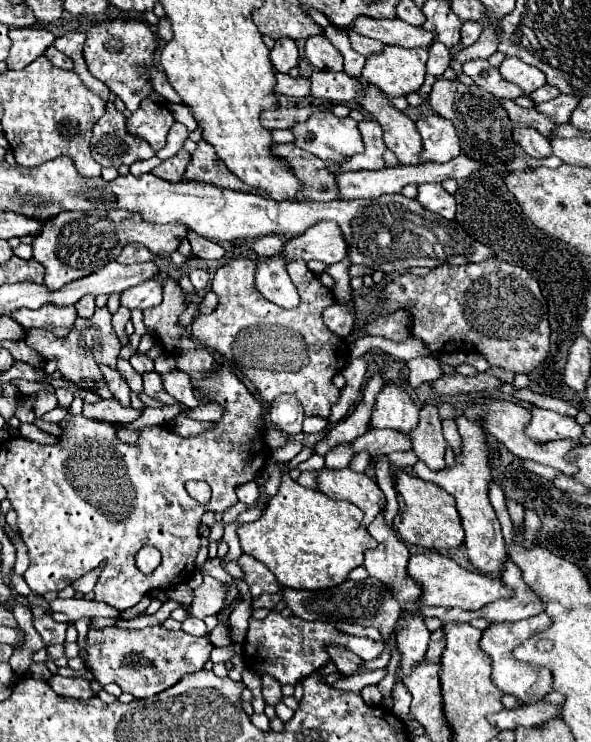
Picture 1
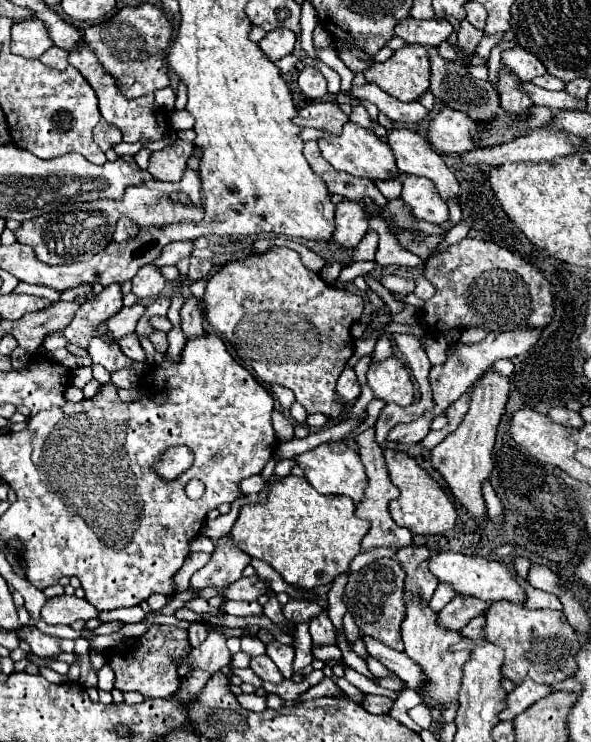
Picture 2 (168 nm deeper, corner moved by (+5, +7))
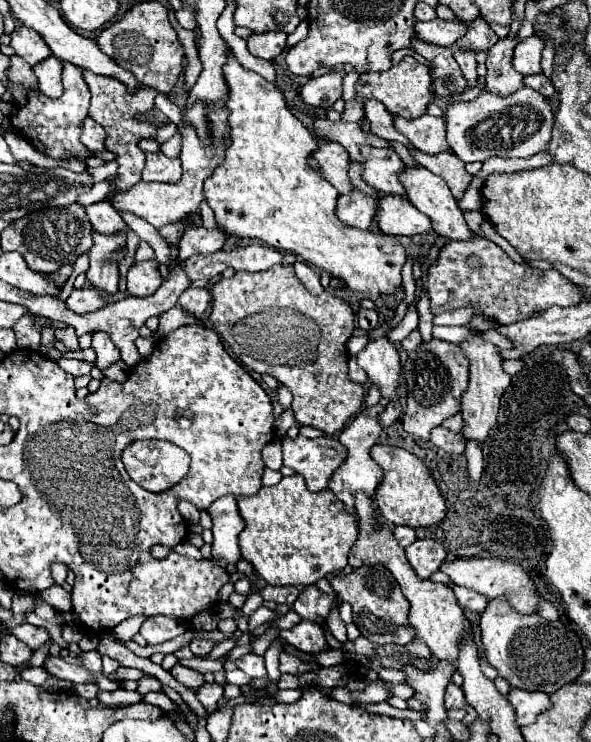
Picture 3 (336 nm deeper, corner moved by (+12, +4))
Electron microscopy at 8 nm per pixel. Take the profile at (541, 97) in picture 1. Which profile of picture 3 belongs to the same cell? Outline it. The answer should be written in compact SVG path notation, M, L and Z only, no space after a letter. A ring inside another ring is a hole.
M538 74L538 76L524 76L524 82L526 82L526 86L530 86L532 90L536 90L536 92L540 92L540 94L544 94L544 96L554 96L554 86L552 86L552 82L544 76L544 74Z

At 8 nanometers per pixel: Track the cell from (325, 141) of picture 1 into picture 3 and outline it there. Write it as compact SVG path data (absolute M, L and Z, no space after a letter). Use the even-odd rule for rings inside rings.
M360 146L360 154L364 158L362 162L362 178L366 184L376 188L382 194L400 194L406 196L404 186L398 182L398 172L402 170L402 160L392 148L374 148L374 146Z

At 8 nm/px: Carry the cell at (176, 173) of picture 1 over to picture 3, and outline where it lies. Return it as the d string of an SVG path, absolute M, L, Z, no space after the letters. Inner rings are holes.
M162 152L146 154L146 168L142 172L142 180L146 182L178 182L182 176L180 158L168 158Z

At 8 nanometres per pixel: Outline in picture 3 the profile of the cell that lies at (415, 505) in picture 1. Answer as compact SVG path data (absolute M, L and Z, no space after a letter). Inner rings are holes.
M378 444L372 448L370 454L376 460L376 464L384 470L384 478L376 490L376 506L388 524L428 528L440 524L446 518L446 506L440 496L440 490L420 458L402 448Z

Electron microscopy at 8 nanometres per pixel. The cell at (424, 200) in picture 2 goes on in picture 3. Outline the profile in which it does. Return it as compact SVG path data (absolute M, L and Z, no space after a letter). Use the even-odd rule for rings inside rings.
M388 194L380 200L380 216L378 226L384 234L424 234L432 228L432 220L426 214L420 214L412 202L404 202L404 198L396 198Z

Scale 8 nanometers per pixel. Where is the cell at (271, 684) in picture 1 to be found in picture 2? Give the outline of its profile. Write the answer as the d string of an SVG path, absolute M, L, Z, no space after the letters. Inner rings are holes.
M259 655L259 657L253 657L251 659L251 665L249 665L263 681L271 681L271 683L281 683L283 681L283 675L281 671L277 669L277 665L271 661L269 655Z

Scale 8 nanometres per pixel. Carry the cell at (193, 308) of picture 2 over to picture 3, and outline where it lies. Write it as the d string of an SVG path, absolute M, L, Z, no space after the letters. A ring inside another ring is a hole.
M186 290L178 300L178 306L184 308L186 312L192 312L194 318L200 318L208 308L208 304L210 304L208 290Z

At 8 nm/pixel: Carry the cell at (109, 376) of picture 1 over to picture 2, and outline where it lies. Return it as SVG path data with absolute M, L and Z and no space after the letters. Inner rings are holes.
M93 337L91 343L89 343L89 347L87 347L87 351L89 351L93 363L103 365L109 373L113 373L117 369L125 369L125 367L135 367L139 373L143 373L147 369L143 363L135 363L129 357L125 357L117 341L107 343L101 337Z

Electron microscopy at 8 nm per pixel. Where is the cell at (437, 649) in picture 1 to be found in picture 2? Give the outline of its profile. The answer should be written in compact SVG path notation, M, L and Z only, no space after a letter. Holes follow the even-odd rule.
M455 595L441 611L439 611L439 623L449 629L463 629L473 617L481 615L489 607L487 601L467 597L467 595Z

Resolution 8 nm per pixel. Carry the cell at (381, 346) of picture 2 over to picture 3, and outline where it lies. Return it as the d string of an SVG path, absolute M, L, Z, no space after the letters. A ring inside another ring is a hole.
M412 304L410 310L408 310L408 314L404 316L404 320L402 320L394 330L390 330L388 340L394 340L394 342L404 340L416 326L418 326L418 312L416 312L416 306Z

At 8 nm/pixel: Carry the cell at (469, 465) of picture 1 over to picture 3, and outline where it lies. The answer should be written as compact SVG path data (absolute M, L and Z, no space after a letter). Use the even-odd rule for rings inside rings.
M472 336L460 346L466 358L470 360L470 384L468 384L468 390L462 394L464 426L460 430L460 436L466 442L484 442L490 428L496 424L498 410L500 410L500 398L510 384L510 376L502 368L502 358L498 356L498 348L490 344L488 340L482 340L480 336Z

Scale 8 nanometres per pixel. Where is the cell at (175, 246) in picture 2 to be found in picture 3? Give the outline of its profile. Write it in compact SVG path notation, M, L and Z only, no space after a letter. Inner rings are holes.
M200 226L200 228L186 230L178 242L178 260L184 262L194 254L214 254L224 246L224 240L226 236L218 228L206 230Z

